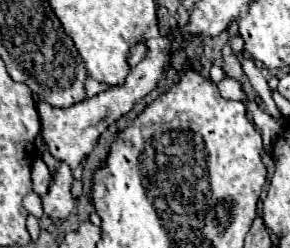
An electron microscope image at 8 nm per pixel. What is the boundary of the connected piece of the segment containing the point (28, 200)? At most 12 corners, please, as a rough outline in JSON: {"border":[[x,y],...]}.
{"border":[[28,193],[22,205],[36,219],[44,215],[36,193]]}

